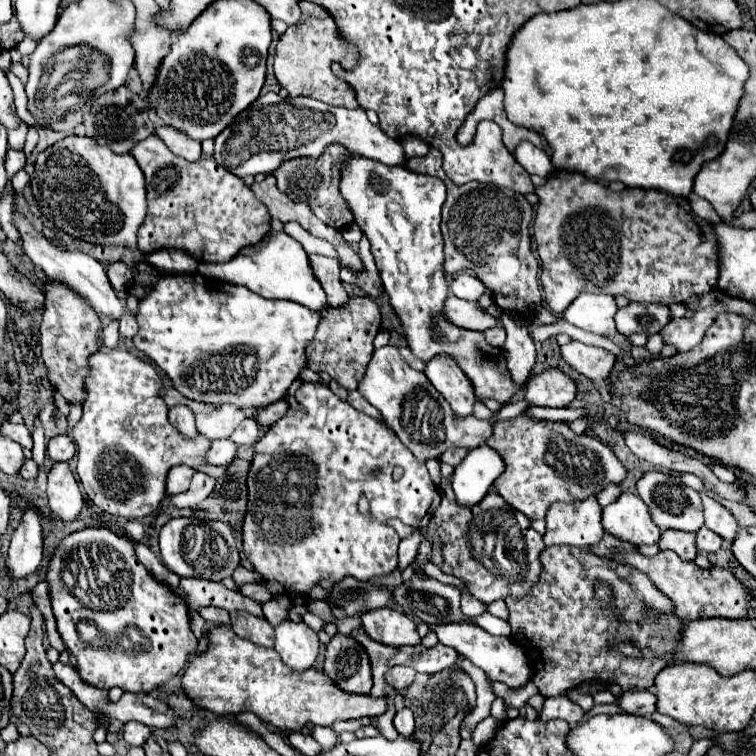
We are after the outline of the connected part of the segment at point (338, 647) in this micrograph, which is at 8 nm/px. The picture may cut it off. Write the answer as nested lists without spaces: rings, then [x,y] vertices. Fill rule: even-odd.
[[[334,634],[326,644],[326,660],[322,668],[336,684],[348,692],[370,692],[372,672],[366,650],[346,634]]]

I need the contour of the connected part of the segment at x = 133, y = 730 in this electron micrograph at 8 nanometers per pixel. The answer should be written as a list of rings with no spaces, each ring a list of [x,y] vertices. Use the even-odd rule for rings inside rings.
[[[128,722],[128,724],[124,726],[122,734],[124,734],[124,740],[126,740],[130,746],[142,746],[142,744],[152,736],[150,728],[144,726],[144,724],[140,724],[140,722]]]

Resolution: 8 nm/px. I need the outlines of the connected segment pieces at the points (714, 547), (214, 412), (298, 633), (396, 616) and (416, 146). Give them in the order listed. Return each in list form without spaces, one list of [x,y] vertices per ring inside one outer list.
[[[702,526],[696,536],[696,546],[700,552],[718,552],[722,546],[722,538],[718,534],[712,534],[712,530],[708,530],[706,526]]]
[[[168,388],[168,398],[166,398],[166,390],[164,390],[162,396],[164,396],[168,406],[174,406],[178,402],[184,402],[186,406],[190,406],[192,412],[196,414],[196,426],[198,426],[200,434],[204,434],[210,440],[230,438],[232,432],[246,418],[246,412],[240,410],[238,406],[232,406],[232,404],[204,404],[204,402],[188,400],[188,398],[180,396],[180,392],[176,388]]]
[[[280,622],[274,628],[274,638],[274,650],[280,654],[284,664],[294,670],[306,670],[308,666],[314,666],[320,642],[316,632],[304,622]]]
[[[396,608],[370,610],[360,616],[364,632],[386,646],[412,646],[420,644],[416,622]]]
[[[406,136],[406,138],[400,140],[400,142],[402,142],[402,146],[404,146],[404,156],[406,156],[406,160],[412,157],[425,156],[430,150],[430,146],[428,146],[422,138],[418,138],[418,136]]]

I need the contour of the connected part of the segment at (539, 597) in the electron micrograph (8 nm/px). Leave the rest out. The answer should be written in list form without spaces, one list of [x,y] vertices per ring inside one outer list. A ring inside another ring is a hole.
[[[564,544],[548,546],[540,554],[540,562],[542,562],[542,572],[538,582],[532,586],[532,590],[524,598],[506,598],[506,606],[510,610],[508,624],[512,626],[512,638],[524,650],[524,654],[528,654],[528,660],[534,668],[532,682],[538,686],[540,694],[560,696],[566,694],[570,688],[576,688],[592,678],[600,678],[604,684],[618,684],[622,686],[622,690],[650,688],[654,684],[656,674],[672,660],[670,652],[674,650],[676,638],[682,628],[682,622],[672,614],[672,602],[656,590],[656,586],[650,582],[650,578],[644,572],[620,564],[616,560],[600,558],[584,548],[564,546]],[[598,582],[608,582],[612,586],[616,600],[612,602],[610,608],[602,608],[594,600],[594,586]],[[612,638],[634,640],[642,648],[644,660],[630,660],[610,650],[608,642]]]

